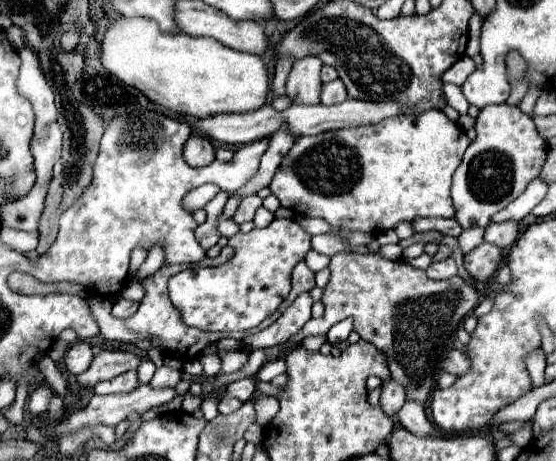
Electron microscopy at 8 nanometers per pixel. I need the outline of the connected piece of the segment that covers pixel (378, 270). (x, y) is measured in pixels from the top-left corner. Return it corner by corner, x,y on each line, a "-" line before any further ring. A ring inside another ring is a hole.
338,253
332,257
330,261
330,281
324,287
324,297
322,303
326,305
324,317
320,319
310,319
302,331
298,331
298,335
290,337
286,343
278,345
278,347
270,347
266,349
268,359
276,359
280,355
284,355
288,349
292,349
294,345
300,345
308,335
326,335
328,329
342,321
344,317
352,317
354,319
354,331
360,335
360,339
372,343
378,351
384,351
386,359
388,359
388,367
392,377
402,383
406,387
406,399
416,399
416,401
426,401
430,391
434,389
434,381
436,381
436,363
440,363
444,349
448,349
456,327
462,323
462,319
478,305
480,301
480,291
464,281
460,275
456,275
454,279
446,279
446,281
434,281
426,277
426,271
422,269
414,269
410,265
404,265
402,261
388,261
380,255
360,255
360,253

